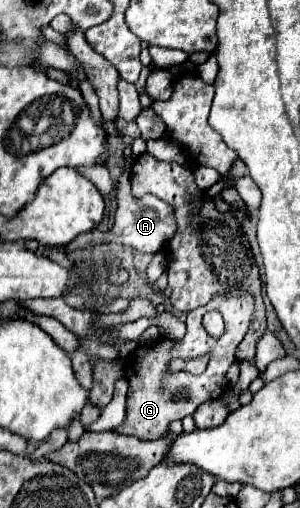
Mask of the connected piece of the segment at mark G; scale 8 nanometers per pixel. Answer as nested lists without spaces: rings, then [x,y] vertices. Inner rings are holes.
[[[238,290],[236,294],[234,292],[228,292],[228,294],[216,294],[206,306],[200,306],[192,312],[188,312],[188,318],[186,318],[186,336],[182,340],[156,340],[156,342],[148,342],[144,346],[138,346],[136,352],[130,354],[128,358],[128,406],[126,406],[126,422],[116,430],[116,432],[122,432],[122,434],[128,434],[128,436],[138,436],[142,440],[152,440],[152,438],[160,438],[168,432],[168,424],[172,420],[182,420],[186,416],[192,416],[194,410],[206,402],[206,400],[216,400],[220,398],[222,394],[226,394],[228,390],[228,382],[226,382],[226,372],[228,368],[236,362],[236,348],[238,344],[242,342],[244,334],[248,332],[250,328],[250,322],[252,322],[252,316],[254,316],[254,298],[250,292],[246,290]],[[210,310],[218,310],[222,316],[224,316],[224,334],[220,338],[212,338],[212,336],[206,336],[204,328],[202,328],[202,316]],[[208,354],[210,360],[208,360],[208,368],[204,370],[204,374],[200,376],[194,376],[186,370],[182,372],[176,372],[172,376],[166,376],[166,364],[172,360],[172,358],[182,358],[182,360],[194,360],[198,356],[204,356]]]

